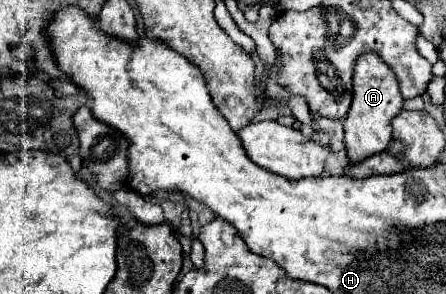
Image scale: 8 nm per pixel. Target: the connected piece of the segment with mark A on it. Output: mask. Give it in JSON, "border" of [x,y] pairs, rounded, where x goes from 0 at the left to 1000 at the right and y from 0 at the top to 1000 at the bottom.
{"border":[[[818,173],[796,214],[791,350],[774,398],[774,500],[787,554],[805,554],[868,500],[877,480],[877,405],[899,378],[899,357],[904,330],[895,316],[895,282],[881,235],[872,235],[872,221],[863,221],[863,207],[854,207],[854,194],[836,173]]]}

